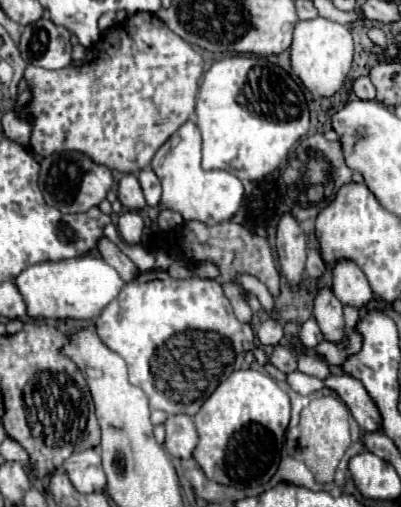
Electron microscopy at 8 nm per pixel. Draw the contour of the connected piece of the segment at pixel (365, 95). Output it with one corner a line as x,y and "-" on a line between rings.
368,76
356,78
352,90
354,90
354,94
356,94
360,100
374,100
374,96
376,96
376,88
374,88
374,84
370,82

